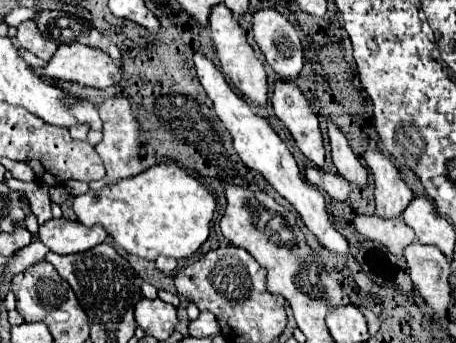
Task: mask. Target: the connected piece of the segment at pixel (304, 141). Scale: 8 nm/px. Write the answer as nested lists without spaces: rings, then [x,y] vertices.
[[[276,81],[272,93],[272,107],[276,117],[292,133],[298,149],[316,167],[324,165],[324,145],[318,127],[318,117],[312,113],[306,97],[290,81]]]

